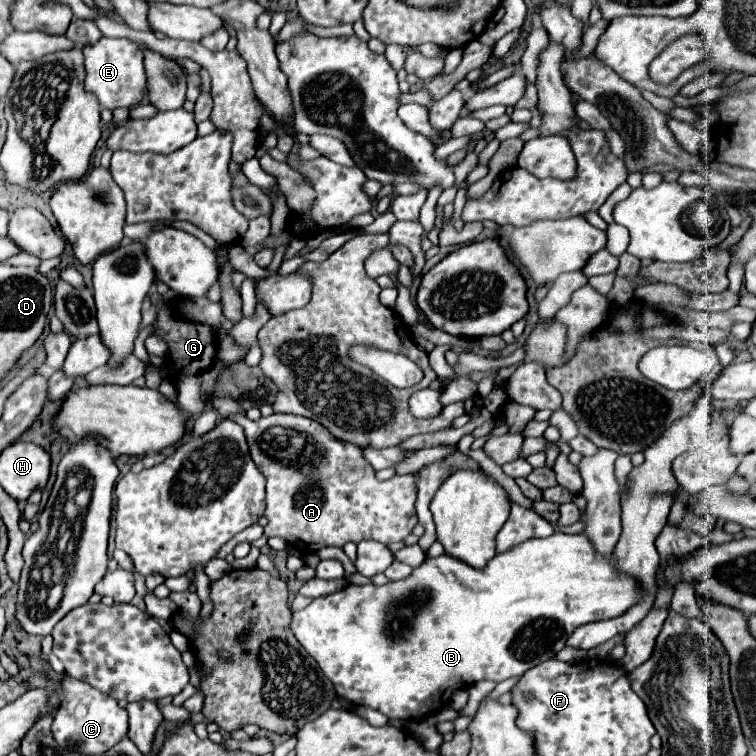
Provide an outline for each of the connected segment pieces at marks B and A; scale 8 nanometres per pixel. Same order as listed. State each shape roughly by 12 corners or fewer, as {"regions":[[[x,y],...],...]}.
{"regions":[[[584,534],[448,554],[292,616],[388,718],[554,658],[640,582]],[[294,414],[230,416],[266,476],[266,536],[404,540],[414,474]]]}

